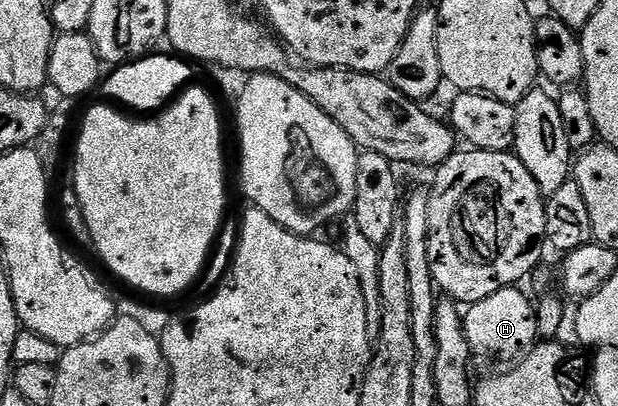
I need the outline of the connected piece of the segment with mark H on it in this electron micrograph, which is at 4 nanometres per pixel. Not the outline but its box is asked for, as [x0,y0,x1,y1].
[463,285,540,364]

